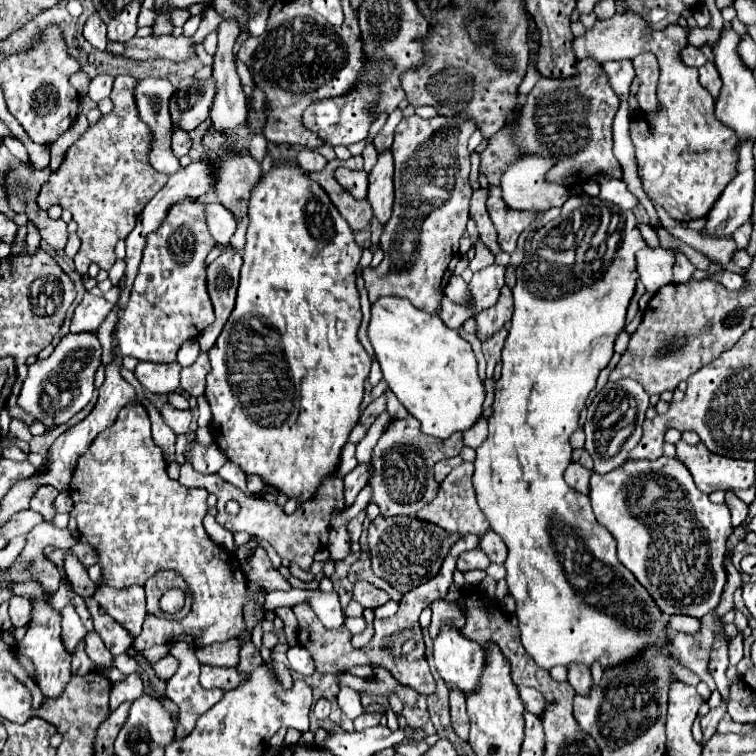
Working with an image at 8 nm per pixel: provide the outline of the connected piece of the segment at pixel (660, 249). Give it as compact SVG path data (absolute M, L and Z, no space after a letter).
M646 246L636 254L636 270L648 292L658 292L660 286L672 284L672 268L676 262L676 250L664 246Z

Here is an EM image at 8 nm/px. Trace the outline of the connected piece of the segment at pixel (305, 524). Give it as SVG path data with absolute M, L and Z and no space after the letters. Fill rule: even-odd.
M186 460L182 464L182 470L180 470L180 484L188 486L188 488L204 488L208 490L210 494L216 494L218 496L218 516L216 516L216 522L220 526L224 526L226 530L230 532L248 532L252 536L260 536L264 540L268 540L274 550L278 552L280 558L284 560L290 560L290 562L296 562L304 572L310 572L312 568L312 562L314 562L314 554L322 548L326 548L328 544L328 524L330 524L330 512L332 510L342 510L344 508L344 484L342 480L338 478L324 478L322 484L318 486L316 494L306 500L294 514L286 514L274 500L264 500L262 496L258 494L250 494L250 492L242 492L240 488L228 484L226 480L222 480L218 474L200 474L198 470L194 470L192 462ZM234 498L240 502L242 510L238 516L230 516L226 514L224 510L224 504Z

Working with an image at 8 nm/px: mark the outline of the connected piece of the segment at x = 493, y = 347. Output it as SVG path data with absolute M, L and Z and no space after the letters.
M502 328L500 332L496 332L488 342L482 344L482 352L484 352L484 358L488 362L488 370L486 370L486 376L490 378L492 372L494 372L494 366L496 362L500 360L500 350L502 350L502 344L506 340L506 330Z

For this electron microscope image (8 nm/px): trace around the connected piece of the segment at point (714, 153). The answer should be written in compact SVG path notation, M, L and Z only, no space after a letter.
M624 12L624 14L614 14L610 20L598 20L594 28L586 30L584 36L574 38L572 48L578 60L584 58L594 58L596 62L606 62L606 60L628 60L632 56L638 56L642 52L652 52L658 58L660 66L660 82L658 82L658 102L660 108L650 114L640 114L630 122L630 138L636 148L636 164L638 164L638 174L644 186L644 192L648 198L662 206L674 220L694 220L702 218L710 212L714 200L722 194L724 186L730 182L732 174L736 174L736 134L728 130L726 126L720 126L714 118L714 98L704 90L698 82L698 70L686 66L680 60L680 52L688 46L688 32L678 26L670 24L666 30L656 32L650 30L650 26L634 12Z

